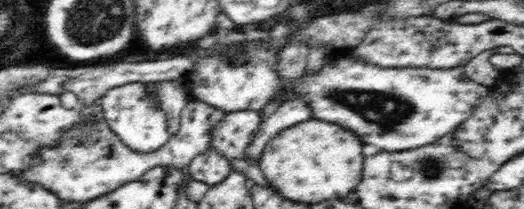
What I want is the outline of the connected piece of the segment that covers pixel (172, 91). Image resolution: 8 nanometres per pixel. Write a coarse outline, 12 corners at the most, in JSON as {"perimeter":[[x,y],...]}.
{"perimeter":[[180,79],[154,83],[170,135],[190,98]]}

